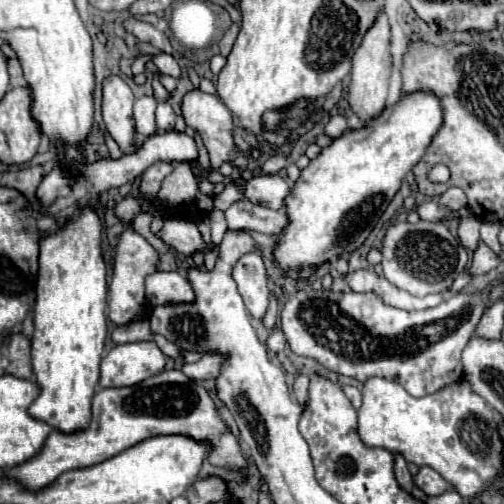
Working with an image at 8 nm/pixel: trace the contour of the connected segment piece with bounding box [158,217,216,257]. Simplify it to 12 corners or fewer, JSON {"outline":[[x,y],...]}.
{"outline":[[168,217],[158,237],[192,257],[216,245],[206,243],[188,219]]}

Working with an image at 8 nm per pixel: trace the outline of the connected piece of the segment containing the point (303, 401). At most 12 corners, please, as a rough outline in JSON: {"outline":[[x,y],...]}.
{"outline":[[298,375],[294,395],[300,407],[308,405],[308,375]]}

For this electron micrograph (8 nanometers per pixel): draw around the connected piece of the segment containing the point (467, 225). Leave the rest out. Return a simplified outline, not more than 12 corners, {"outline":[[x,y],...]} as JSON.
{"outline":[[460,217],[458,237],[474,249],[480,241],[480,221]]}

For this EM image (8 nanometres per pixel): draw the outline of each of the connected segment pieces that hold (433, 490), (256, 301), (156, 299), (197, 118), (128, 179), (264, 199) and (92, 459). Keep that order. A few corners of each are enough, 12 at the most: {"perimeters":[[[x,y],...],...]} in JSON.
{"perimeters":[[[420,467],[414,485],[426,495],[442,495],[448,483],[432,467]],[[258,253],[242,255],[232,277],[246,309],[262,319],[268,275]],[[158,271],[146,279],[152,307],[194,303],[180,273]],[[214,95],[182,101],[186,125],[198,131],[210,171],[222,163],[244,171],[248,155],[234,143],[234,119]],[[154,133],[134,153],[56,165],[40,183],[48,213],[134,183],[150,165],[198,159],[194,137]],[[258,175],[246,197],[270,209],[284,209],[292,185],[280,175]],[[172,369],[102,389],[92,423],[6,473],[44,489],[148,437],[212,443],[246,467],[206,389]]]}

